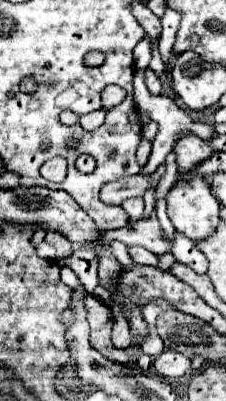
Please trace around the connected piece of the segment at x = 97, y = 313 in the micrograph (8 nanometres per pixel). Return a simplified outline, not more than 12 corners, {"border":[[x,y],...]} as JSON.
{"border":[[86,296],[92,346],[108,360],[126,364],[126,350],[110,342],[110,308]]}

